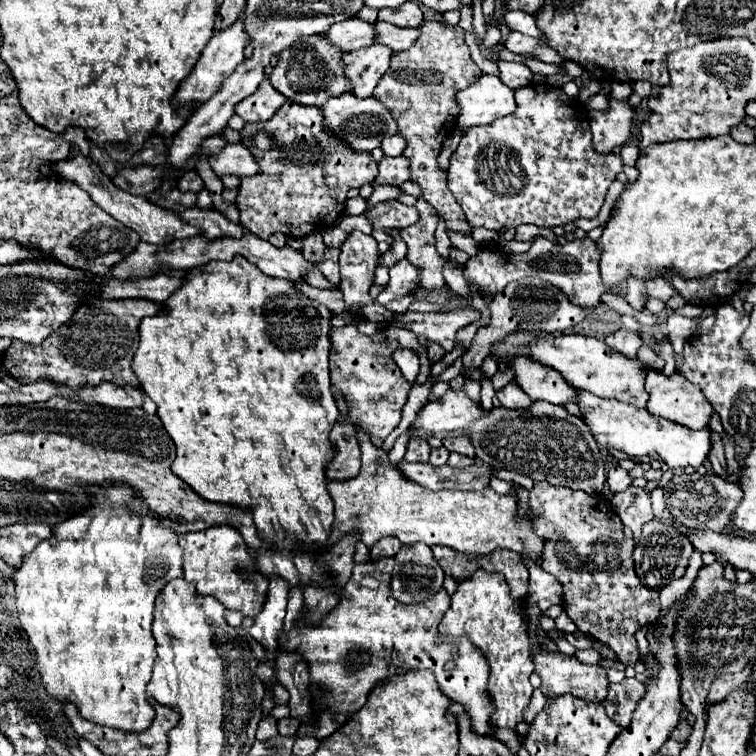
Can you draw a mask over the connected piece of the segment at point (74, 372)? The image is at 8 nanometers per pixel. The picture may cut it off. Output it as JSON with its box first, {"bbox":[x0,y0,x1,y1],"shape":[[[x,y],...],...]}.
{"bbox":[2,299,160,393],"shape":[[[102,299],[92,301],[92,305],[80,305],[70,323],[60,325],[40,345],[12,341],[10,349],[2,353],[2,367],[22,383],[50,379],[58,387],[68,387],[76,393],[102,381],[112,381],[118,387],[138,387],[140,383],[130,367],[138,343],[136,325],[140,325],[144,315],[156,315],[156,307],[160,303],[148,299]]]}

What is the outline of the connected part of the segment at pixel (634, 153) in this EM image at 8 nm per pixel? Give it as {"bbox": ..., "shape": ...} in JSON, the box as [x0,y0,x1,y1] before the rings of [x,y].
{"bbox":[621,145,639,166],"shape":[[[626,145],[621,148],[621,157],[625,165],[635,166],[636,160],[639,155],[638,146]]]}

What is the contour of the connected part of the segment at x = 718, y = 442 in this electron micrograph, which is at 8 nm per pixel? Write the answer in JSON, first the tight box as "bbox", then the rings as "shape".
{"bbox":[708,427,726,477],"shape":[[[708,427],[708,433],[710,433],[710,441],[712,441],[712,449],[710,449],[710,463],[712,463],[712,469],[724,477],[726,475],[726,459],[724,459],[724,443],[722,443],[722,435],[712,431]]]}

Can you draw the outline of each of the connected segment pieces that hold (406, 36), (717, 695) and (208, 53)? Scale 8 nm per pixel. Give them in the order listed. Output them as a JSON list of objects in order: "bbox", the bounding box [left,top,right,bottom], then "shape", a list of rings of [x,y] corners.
[{"bbox":[372,21,416,51],"shape":[[[376,21],[372,25],[376,29],[376,43],[388,45],[392,51],[404,51],[416,39],[416,29],[400,29],[382,21]]]},{"bbox":[708,667,750,703],"shape":[[[746,667],[740,675],[724,675],[724,679],[716,679],[716,683],[712,683],[710,693],[708,693],[708,703],[716,703],[722,701],[728,691],[732,691],[732,687],[738,687],[740,683],[750,679],[750,667]]]},{"bbox":[172,21,248,107],"shape":[[[240,21],[236,25],[230,25],[226,29],[216,31],[214,37],[204,47],[204,51],[202,51],[196,67],[192,69],[192,73],[180,83],[180,87],[178,87],[178,91],[176,91],[174,99],[172,99],[172,105],[174,107],[188,105],[188,103],[190,105],[192,103],[200,105],[206,99],[210,99],[212,95],[216,95],[218,89],[220,89],[220,85],[222,85],[222,81],[234,73],[234,69],[238,67],[238,63],[244,61],[244,53],[242,51],[246,47],[246,43],[248,43],[248,35],[244,33],[244,23],[240,23]]]}]

